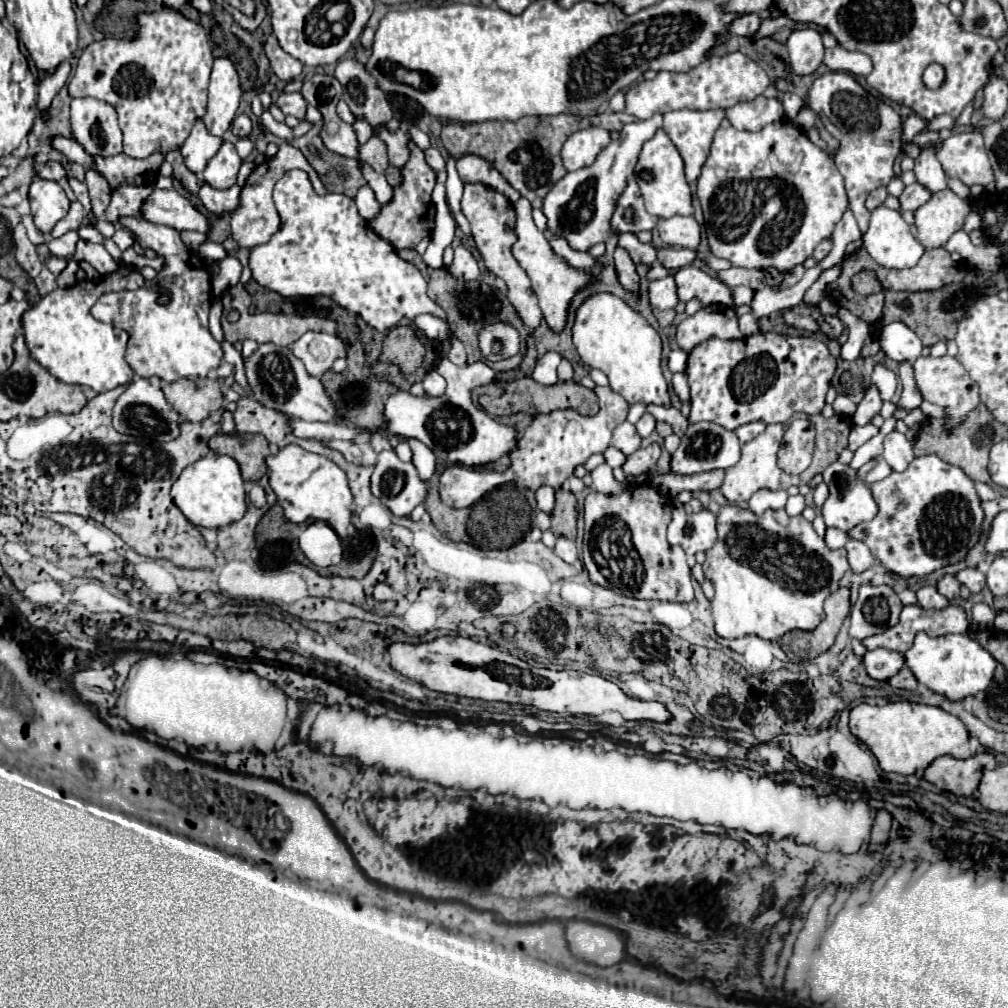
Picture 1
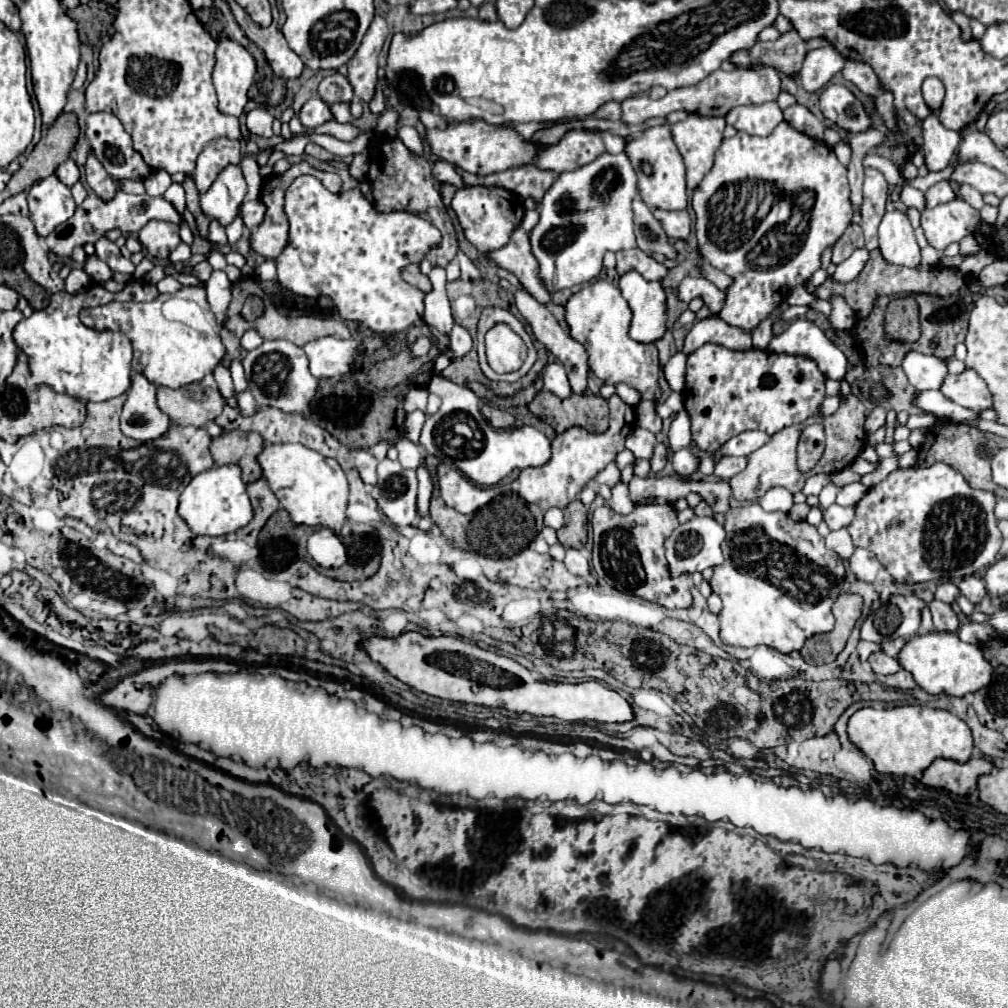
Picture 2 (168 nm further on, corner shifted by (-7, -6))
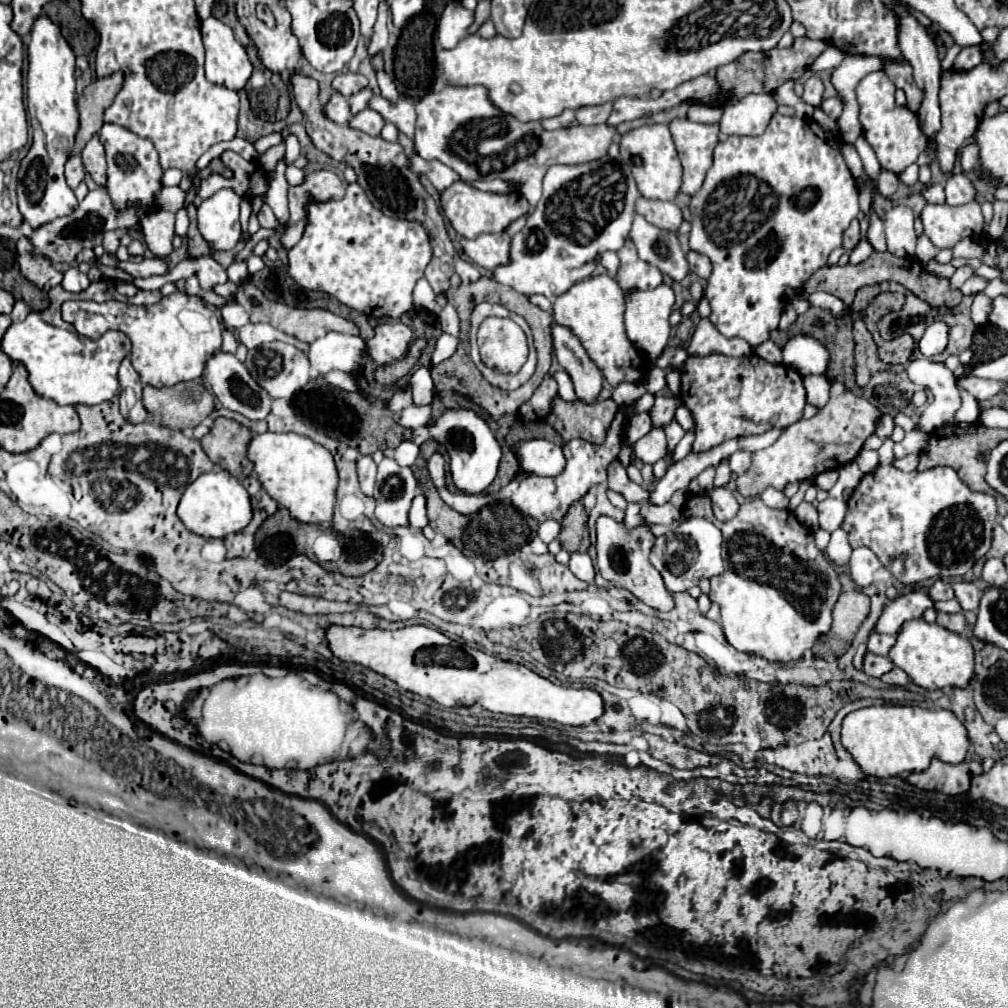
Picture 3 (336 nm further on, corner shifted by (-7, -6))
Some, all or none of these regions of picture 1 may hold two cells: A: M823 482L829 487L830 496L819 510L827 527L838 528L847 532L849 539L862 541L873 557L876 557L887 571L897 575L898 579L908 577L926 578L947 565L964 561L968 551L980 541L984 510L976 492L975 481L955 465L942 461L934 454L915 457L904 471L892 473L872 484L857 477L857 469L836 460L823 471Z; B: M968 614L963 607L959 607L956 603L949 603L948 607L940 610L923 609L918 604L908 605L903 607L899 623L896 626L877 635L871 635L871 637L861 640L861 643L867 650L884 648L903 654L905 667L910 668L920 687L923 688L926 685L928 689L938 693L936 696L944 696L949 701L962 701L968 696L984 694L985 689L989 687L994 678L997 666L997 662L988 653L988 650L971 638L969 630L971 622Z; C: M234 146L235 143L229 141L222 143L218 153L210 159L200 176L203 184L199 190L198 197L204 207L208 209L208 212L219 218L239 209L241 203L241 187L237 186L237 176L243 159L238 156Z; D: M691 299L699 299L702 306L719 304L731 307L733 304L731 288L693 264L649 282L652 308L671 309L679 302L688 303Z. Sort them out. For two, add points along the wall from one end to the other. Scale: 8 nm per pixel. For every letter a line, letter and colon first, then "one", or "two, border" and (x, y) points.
A: two, border (868, 484), (867, 487), (870, 490), (877, 510), (872, 518), (863, 520), (846, 531)
B: two, border (969, 633), (947, 632), (930, 636), (919, 631), (911, 645), (902, 653)
C: two, border (203, 183), (205, 182), (214, 188), (220, 189), (225, 189), (232, 185), (236, 186)
D: two, border (674, 273), (672, 275), (675, 280), (676, 294), (679, 301)

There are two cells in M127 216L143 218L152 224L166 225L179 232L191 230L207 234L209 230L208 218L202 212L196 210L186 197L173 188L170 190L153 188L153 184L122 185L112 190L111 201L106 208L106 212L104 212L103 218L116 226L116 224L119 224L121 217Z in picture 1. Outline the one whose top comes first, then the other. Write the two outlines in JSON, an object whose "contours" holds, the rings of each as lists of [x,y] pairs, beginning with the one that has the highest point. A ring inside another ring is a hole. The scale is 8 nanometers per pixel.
{"contours":[[[[153,184],[122,185],[112,190],[111,201],[103,218],[115,226],[119,224],[121,217],[139,218],[140,206],[144,204],[144,200],[147,200],[152,190]]],[[[153,188],[147,200],[140,206],[139,218],[152,224],[172,227],[179,232],[191,230],[207,234],[209,230],[208,218],[173,188]]]]}

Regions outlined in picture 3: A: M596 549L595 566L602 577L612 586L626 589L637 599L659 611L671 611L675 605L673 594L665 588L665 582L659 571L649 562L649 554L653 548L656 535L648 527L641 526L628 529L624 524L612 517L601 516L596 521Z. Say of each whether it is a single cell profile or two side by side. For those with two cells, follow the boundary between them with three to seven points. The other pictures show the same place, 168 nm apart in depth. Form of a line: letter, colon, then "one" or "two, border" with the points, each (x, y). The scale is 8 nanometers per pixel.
A: one

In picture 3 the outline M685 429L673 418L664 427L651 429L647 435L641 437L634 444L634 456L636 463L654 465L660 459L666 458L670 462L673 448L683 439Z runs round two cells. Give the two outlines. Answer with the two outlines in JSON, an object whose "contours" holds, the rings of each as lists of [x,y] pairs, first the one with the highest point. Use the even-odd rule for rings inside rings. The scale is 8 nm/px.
{"contours":[[[[673,418],[672,421],[667,423],[663,427],[664,433],[666,433],[667,443],[668,443],[668,454],[666,455],[667,462],[670,462],[671,452],[673,448],[683,439],[684,435],[686,434],[685,429],[679,425],[678,421]]],[[[663,427],[651,429],[647,435],[641,437],[634,444],[634,456],[636,463],[654,465],[660,459],[666,458],[668,443]]]]}

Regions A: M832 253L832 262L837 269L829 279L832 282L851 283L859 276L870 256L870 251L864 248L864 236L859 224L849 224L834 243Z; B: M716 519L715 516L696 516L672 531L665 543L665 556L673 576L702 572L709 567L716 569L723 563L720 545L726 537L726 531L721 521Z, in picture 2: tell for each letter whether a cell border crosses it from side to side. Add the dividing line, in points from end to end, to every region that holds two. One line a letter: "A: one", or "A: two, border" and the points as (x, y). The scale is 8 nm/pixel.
A: two, border (863, 248), (857, 248), (836, 265)
B: one

